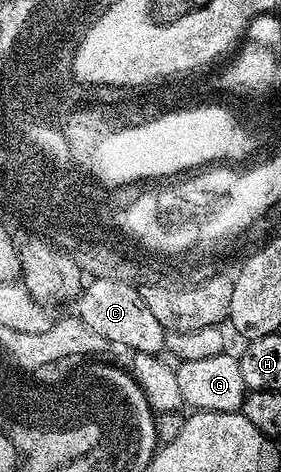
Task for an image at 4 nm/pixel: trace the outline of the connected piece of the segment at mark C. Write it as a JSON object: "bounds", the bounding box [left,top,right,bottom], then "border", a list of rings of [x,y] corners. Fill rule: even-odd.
{"bounds":[76,277,167,354],"border":[[[121,277],[95,278],[87,281],[76,299],[76,316],[103,342],[115,342],[134,354],[163,353],[167,330],[156,320],[152,308],[144,304],[144,298],[133,281],[121,282]]]}

